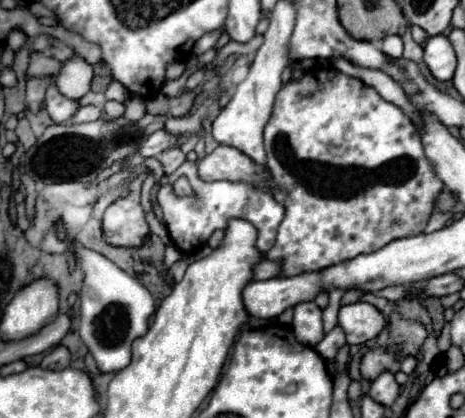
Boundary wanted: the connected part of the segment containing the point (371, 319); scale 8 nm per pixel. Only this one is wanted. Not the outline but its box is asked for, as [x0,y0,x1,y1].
[339,302,383,344]

